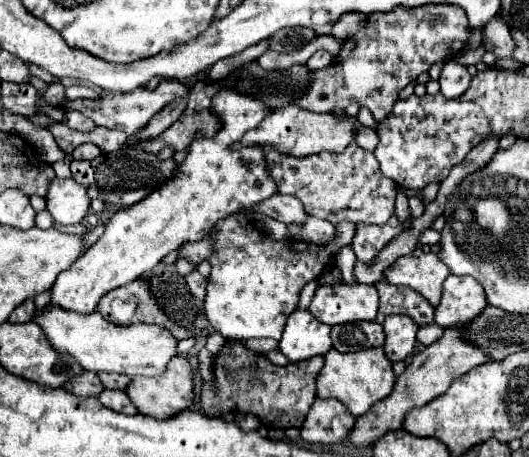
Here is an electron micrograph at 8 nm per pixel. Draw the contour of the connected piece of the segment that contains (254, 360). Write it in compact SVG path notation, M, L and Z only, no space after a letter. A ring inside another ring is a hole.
M231 341L231 349L223 347L221 353L213 361L213 383L209 385L203 381L201 389L201 407L207 417L219 417L219 413L253 413L257 415L265 427L301 427L307 411L311 409L315 401L315 377L323 367L323 357L311 357L309 361L299 361L299 363L289 363L287 367L279 367L267 359L267 355L255 353L247 349L245 343L241 341Z

